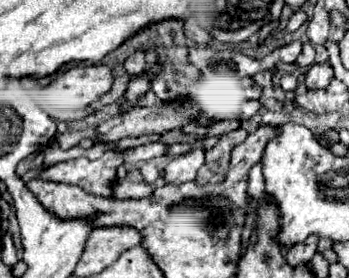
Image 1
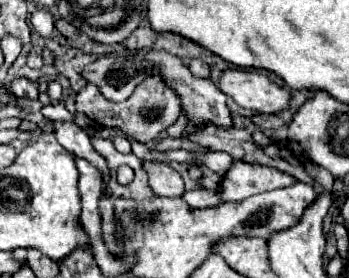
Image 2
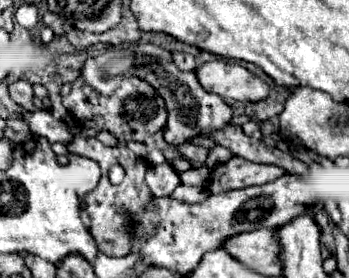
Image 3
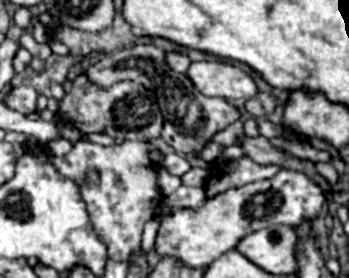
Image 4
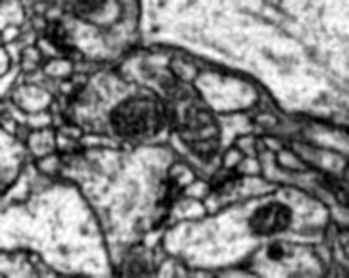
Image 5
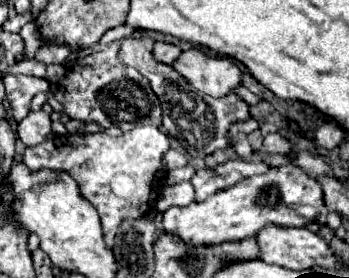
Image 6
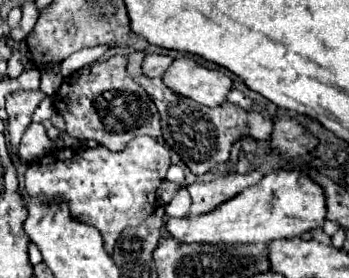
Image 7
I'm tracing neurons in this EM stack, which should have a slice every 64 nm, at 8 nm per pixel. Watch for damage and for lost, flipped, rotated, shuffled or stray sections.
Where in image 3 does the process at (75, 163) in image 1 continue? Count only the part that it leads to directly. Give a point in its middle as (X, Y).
(237, 174)

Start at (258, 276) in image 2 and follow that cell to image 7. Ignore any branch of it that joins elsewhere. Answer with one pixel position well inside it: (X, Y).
(300, 260)

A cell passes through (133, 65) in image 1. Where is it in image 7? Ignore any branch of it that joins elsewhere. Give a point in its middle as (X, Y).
(154, 65)

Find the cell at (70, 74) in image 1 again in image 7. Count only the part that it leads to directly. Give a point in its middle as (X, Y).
(185, 77)

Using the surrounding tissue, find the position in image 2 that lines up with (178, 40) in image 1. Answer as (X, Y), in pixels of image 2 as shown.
(163, 45)

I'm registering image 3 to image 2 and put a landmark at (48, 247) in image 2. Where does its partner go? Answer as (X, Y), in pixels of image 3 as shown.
(44, 245)

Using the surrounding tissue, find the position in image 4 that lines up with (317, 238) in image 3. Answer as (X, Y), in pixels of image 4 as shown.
(321, 233)

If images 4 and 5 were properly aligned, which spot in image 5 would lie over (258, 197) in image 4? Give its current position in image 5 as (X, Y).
(261, 210)

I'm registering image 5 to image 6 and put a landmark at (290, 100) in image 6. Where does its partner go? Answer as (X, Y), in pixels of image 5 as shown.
(300, 121)

